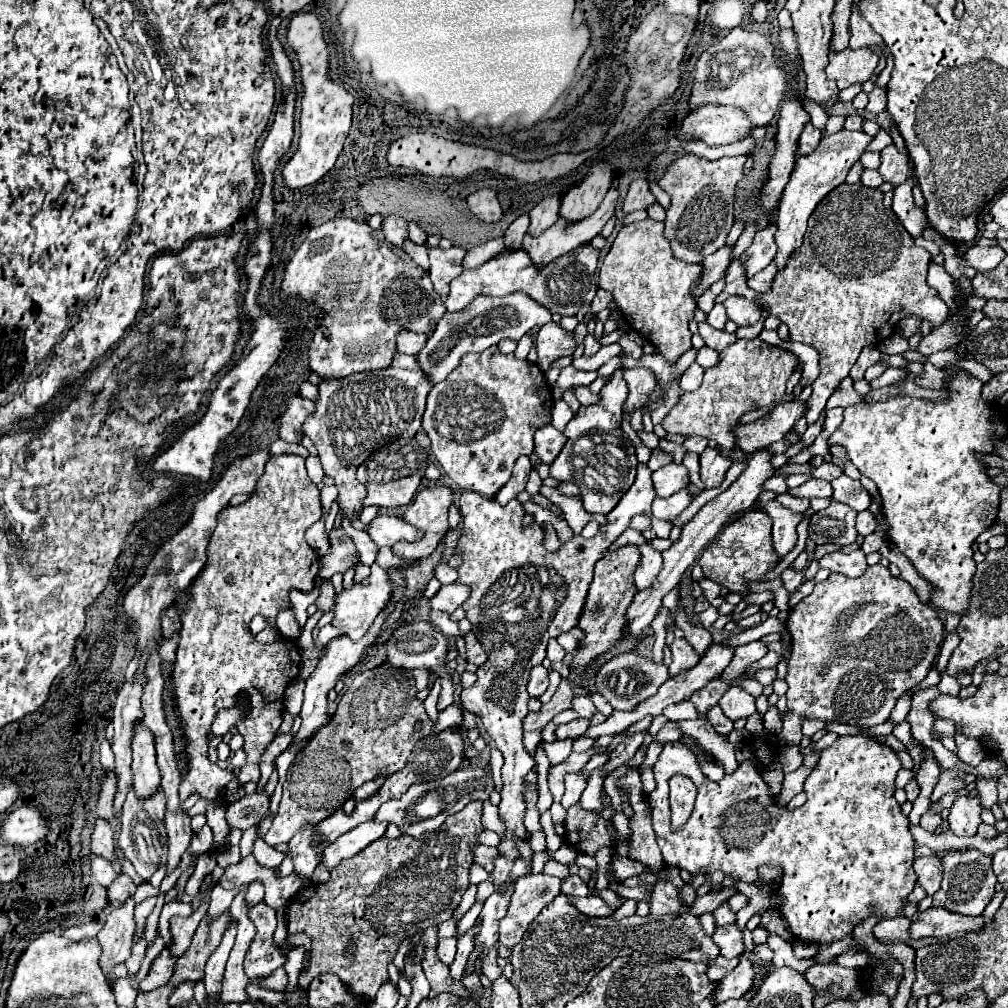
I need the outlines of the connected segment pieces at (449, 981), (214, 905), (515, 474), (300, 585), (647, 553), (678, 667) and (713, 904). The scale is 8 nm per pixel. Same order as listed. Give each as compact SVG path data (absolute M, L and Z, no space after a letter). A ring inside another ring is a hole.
M428 927L422 933L422 941L424 941L424 955L422 955L422 969L430 981L430 997L434 999L440 993L454 993L460 995L464 999L478 999L476 993L472 993L470 989L464 987L462 981L456 981L450 977L450 967L444 965L438 955L436 955L436 943L438 943L438 927Z
M216 885L216 887L212 889L212 901L210 901L208 913L210 913L210 915L218 915L220 911L226 911L226 907L232 905L232 899L234 899L236 895L238 895L236 889L226 890L221 885Z
M520 457L520 459L516 461L514 471L512 471L512 479L498 491L496 501L498 501L500 505L506 505L510 499L516 499L518 493L524 491L530 471L532 471L532 463L530 463L530 459L528 459L528 457Z
M298 455L272 457L266 463L256 493L250 495L246 503L220 511L218 527L208 545L208 563L194 579L192 597L180 593L176 601L176 607L182 613L182 629L172 683L178 717L186 737L184 749L188 753L188 773L180 783L180 799L186 801L196 793L206 801L206 819L214 833L210 849L220 849L230 833L226 807L220 805L224 801L226 785L232 779L240 785L258 781L258 761L274 739L286 713L284 689L300 671L300 651L296 641L278 639L274 643L258 645L248 627L254 615L262 615L266 625L278 631L278 611L292 607L288 597L290 589L304 593L314 589L318 555L306 543L304 531L320 517L320 491L308 479L304 459ZM230 707L244 707L236 729L244 737L242 749L246 753L246 765L240 767L238 773L232 769L220 769L216 763L208 761L208 741L216 713Z
M648 543L640 545L640 553L642 553L642 561L638 563L636 573L634 573L638 591L642 591L644 587L650 587L662 567L662 553L652 549L652 545L648 545Z
M674 639L674 643L670 647L672 647L672 663L668 667L670 677L674 677L674 675L678 675L682 671L692 669L698 663L698 659L700 659L692 651L692 647L688 647L688 641L686 639Z
M731 886L720 892L711 892L702 897L698 897L692 904L692 913L694 915L701 915L706 912L712 913L718 905L722 904L735 893L737 893L737 889Z

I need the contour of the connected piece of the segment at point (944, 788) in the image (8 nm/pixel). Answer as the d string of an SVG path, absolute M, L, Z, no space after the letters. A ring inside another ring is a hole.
M941 769L941 774L939 777L939 782L934 788L930 799L932 803L938 802L942 796L949 792L957 791L958 789L965 787L965 782L963 778L966 776L961 770L955 769Z

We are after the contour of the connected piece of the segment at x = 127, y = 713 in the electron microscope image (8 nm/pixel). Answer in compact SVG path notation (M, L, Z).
M134 675L132 683L124 683L118 697L116 697L116 705L114 705L114 717L112 717L112 725L114 725L114 743L112 743L112 751L116 755L116 775L118 775L118 793L114 799L114 813L116 817L120 817L126 793L132 787L132 733L134 733L134 723L142 721L144 711L140 707L140 697L142 697L142 677Z

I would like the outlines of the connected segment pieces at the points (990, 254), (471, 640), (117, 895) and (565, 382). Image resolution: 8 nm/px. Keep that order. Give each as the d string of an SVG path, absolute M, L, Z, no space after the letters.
M976 245L976 247L970 247L962 259L966 261L966 265L984 273L988 269L994 269L1004 257L1006 257L1006 251L1000 245L994 245L994 247L978 247Z
M470 631L468 635L466 635L466 651L468 651L468 661L470 663L474 663L474 665L480 665L480 663L484 663L486 661L486 651L484 651L484 647L478 643L478 639L476 639L476 635Z
M120 873L116 879L114 879L114 883L108 887L108 899L112 901L112 903L126 903L126 899L130 899L132 895L136 893L136 885L134 885L134 881L126 875L126 873Z
M569 365L561 370L557 381L551 385L552 398L553 400L560 399L562 393L569 388L588 386L597 377L597 371L586 372Z

